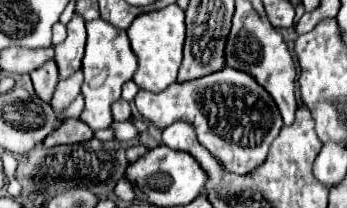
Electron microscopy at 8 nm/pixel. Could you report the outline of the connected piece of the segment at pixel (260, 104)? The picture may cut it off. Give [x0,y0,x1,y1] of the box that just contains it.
[136,68,282,176]

